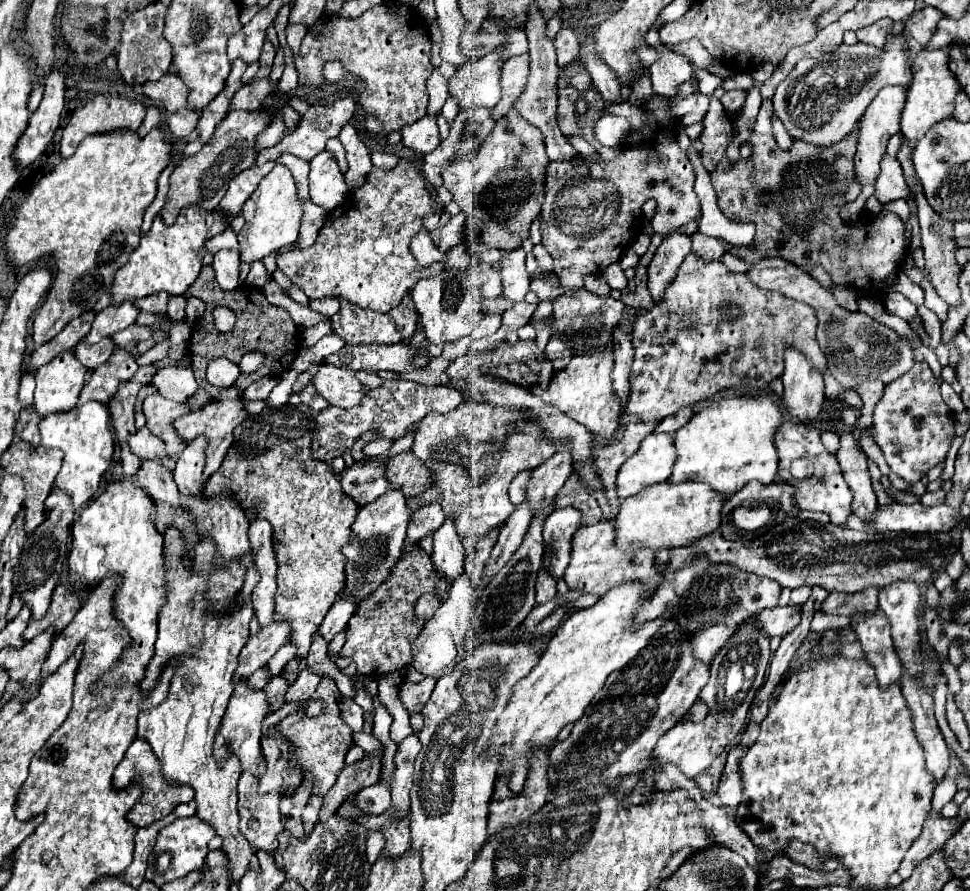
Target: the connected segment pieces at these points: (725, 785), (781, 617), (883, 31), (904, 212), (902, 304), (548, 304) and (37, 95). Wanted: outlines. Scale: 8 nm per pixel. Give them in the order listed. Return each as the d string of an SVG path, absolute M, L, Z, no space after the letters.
M740 770L722 776L720 780L720 786L718 786L718 798L724 806L730 806L730 808L736 808L738 802L740 802L740 796L742 796L742 774Z
M794 606L768 608L768 610L762 610L756 620L758 620L758 626L762 630L766 630L766 634L770 638L772 636L784 636L790 630L794 630L794 626L798 626L800 608L794 608Z
M888 18L886 20L878 20L872 26L866 26L862 30L856 30L856 36L858 36L860 42L874 44L876 48L882 48L890 34L894 34L894 22L890 22Z
M902 198L902 200L894 200L894 202L886 204L884 208L886 208L886 210L890 210L890 212L894 212L894 214L898 214L902 222L908 222L908 220L910 220L910 214L912 214L908 204L910 204L910 202L908 202L906 198Z
M890 292L886 296L886 302L884 302L884 308L890 312L890 314L896 314L904 320L910 320L910 318L916 318L916 306L900 292Z
M552 300L541 302L534 311L531 320L533 322L538 322L542 318L549 317L552 315L552 310L553 310Z
M35 83L28 100L28 109L30 110L30 112L34 112L39 107L43 97L43 92L44 92L43 85Z

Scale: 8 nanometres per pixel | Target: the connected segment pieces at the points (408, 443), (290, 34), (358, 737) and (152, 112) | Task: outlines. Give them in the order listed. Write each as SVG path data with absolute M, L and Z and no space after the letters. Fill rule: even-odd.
M410 426L408 428L408 432L400 438L400 440L396 440L392 446L390 446L390 454L400 454L402 450L410 450L412 448L412 440L414 440L414 436L416 436L416 426Z
M288 24L286 28L286 41L291 48L293 57L295 57L300 49L301 42L307 32L305 24Z
M364 732L354 733L353 741L367 754L375 754L382 747L381 743L372 734Z
M150 106L148 114L142 122L142 126L138 128L138 134L148 134L148 130L152 130L154 126L158 126L162 122L162 110L158 106Z

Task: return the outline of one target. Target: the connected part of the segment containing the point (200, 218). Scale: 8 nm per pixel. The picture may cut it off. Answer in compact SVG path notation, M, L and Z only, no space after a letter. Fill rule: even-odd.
M198 204L184 206L180 210L178 220L172 226L166 226L158 214L150 232L142 236L140 244L134 248L128 262L122 268L118 268L118 274L114 274L114 286L110 290L114 304L144 298L160 290L166 290L168 294L184 294L202 270L206 240L224 232L228 228L228 222L230 218L222 210L204 210Z

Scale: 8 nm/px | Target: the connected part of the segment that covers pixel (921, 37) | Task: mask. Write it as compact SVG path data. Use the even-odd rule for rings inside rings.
M924 6L922 10L918 10L918 12L914 12L910 16L910 20L904 26L904 34L916 38L920 44L926 44L932 38L932 34L934 34L936 24L938 24L940 18L942 18L940 10Z

